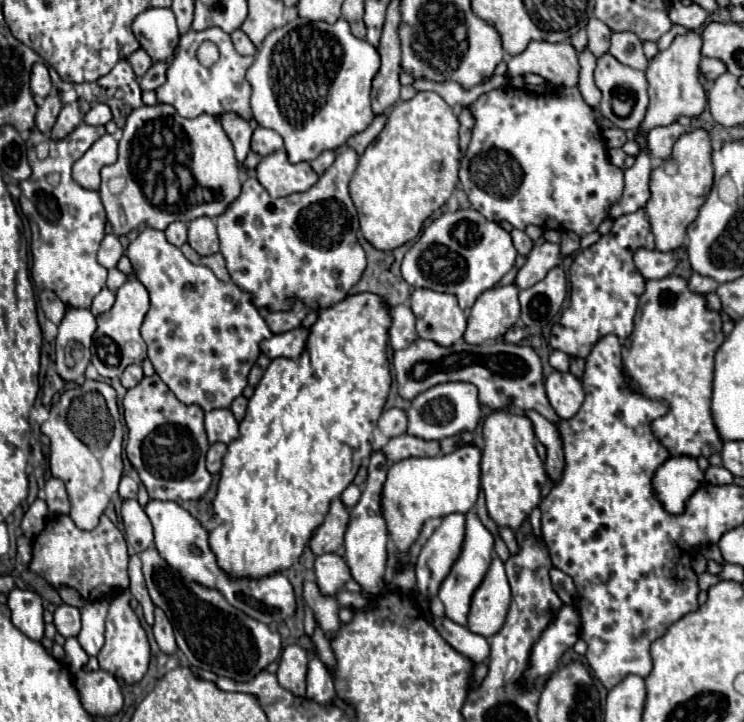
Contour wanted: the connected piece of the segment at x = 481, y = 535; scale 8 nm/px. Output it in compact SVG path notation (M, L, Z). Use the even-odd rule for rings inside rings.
M467 512L465 518L467 518L467 524L465 524L465 542L463 542L461 554L455 560L455 564L451 566L451 572L441 582L441 588L439 588L439 598L445 604L447 618L451 618L451 620L455 620L457 624L463 624L463 626L467 624L467 612L469 612L471 594L481 584L481 580L483 580L483 576L485 576L485 572L487 572L487 568L491 564L491 552L493 552L493 536L481 524L479 516L475 512Z

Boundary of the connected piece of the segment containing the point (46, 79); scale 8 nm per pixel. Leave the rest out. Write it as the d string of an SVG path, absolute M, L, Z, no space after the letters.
M35 64L31 72L31 92L45 98L53 90L53 82L45 64Z

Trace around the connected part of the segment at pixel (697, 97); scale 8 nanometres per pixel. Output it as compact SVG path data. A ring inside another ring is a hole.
M689 32L687 36L677 36L673 44L659 52L645 70L649 82L649 108L639 124L637 132L647 138L647 134L657 126L669 126L677 122L679 116L701 116L707 106L707 94L699 80L699 60L701 60L701 36Z

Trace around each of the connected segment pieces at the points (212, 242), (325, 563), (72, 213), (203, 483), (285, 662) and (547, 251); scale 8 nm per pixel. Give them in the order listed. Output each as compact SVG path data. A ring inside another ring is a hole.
M195 218L189 222L189 244L201 256L219 252L219 236L213 218Z
M323 554L315 558L315 578L323 596L335 596L351 578L351 572L337 554Z
M81 124L63 140L49 140L39 130L31 130L31 138L27 140L27 156L33 174L29 180L21 182L19 206L33 232L31 278L37 288L53 290L67 306L73 308L89 308L93 298L101 292L101 288L105 288L107 280L107 270L97 262L97 250L105 236L107 224L99 192L79 186L71 176L71 166L103 134L105 126ZM39 142L49 144L49 154L43 160L33 150ZM49 176L55 176L57 180L51 182Z
M157 374L143 378L135 388L127 390L123 398L123 416L129 428L129 438L127 438L127 458L131 464L137 464L135 468L139 470L139 476L149 492L151 500L173 500L177 504L187 502L187 500L197 500L201 498L211 484L211 474L205 468L205 454L209 450L207 434L203 428L203 410L195 406L185 406L181 404L175 394L159 380Z
M287 646L279 660L277 678L283 688L293 692L295 696L305 696L307 688L307 668L309 668L309 654L303 646Z
M551 242L537 244L529 252L525 266L519 270L519 274L515 278L515 284L519 286L519 290L531 288L539 280L543 280L551 268L561 266L561 264L563 264L563 256L561 256L561 246L559 244L551 244Z

